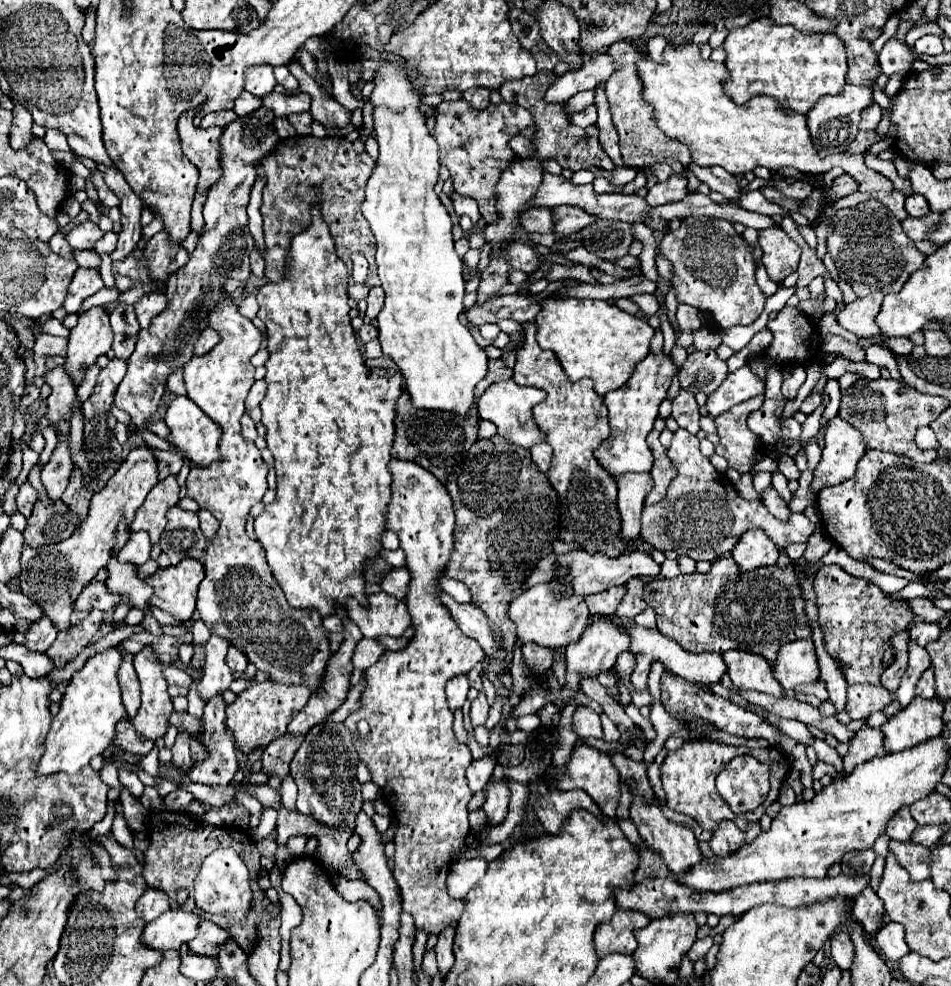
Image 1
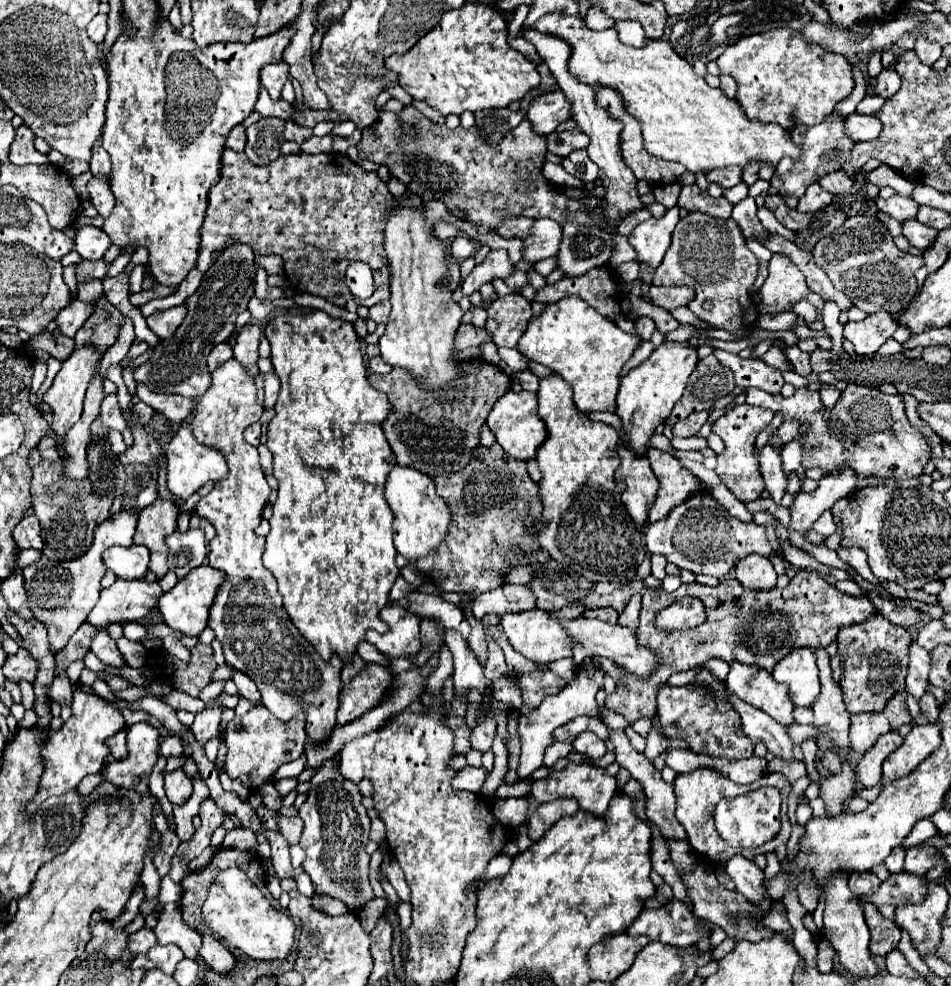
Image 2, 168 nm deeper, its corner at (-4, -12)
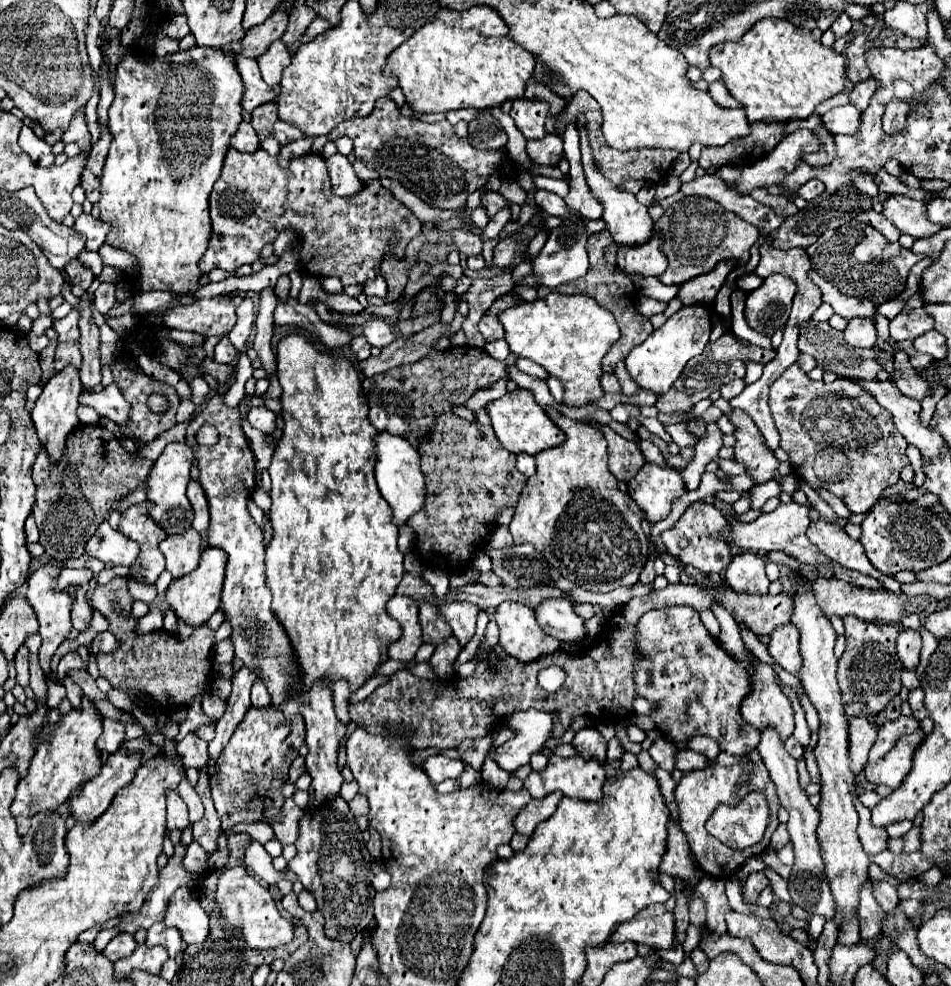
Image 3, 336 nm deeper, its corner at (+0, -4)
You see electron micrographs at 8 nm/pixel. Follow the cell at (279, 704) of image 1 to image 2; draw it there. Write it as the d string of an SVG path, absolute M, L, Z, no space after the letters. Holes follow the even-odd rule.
M265 705L251 707L243 717L235 717L225 731L227 757L225 757L225 773L231 779L239 779L247 789L257 789L265 783L273 783L273 773L289 761L295 761L303 755L307 733L305 733L305 713L299 713L291 723L277 721L265 709Z

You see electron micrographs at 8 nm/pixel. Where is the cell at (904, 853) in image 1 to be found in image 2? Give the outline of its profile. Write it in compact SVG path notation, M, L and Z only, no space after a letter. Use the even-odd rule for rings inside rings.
M895 847L893 853L885 859L885 867L889 869L889 873L901 873L903 871L903 859L905 859L905 849Z

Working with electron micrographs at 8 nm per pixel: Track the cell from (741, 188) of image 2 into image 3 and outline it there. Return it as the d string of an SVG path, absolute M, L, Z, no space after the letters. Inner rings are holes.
M725 165L725 167L719 167L717 171L717 177L723 179L725 183L735 183L741 175L741 169L739 167L733 167L733 165Z

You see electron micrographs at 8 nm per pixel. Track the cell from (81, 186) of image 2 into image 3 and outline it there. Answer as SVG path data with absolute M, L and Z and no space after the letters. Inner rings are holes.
M83 109L81 113L73 119L73 123L69 125L69 129L63 133L63 141L73 141L81 147L81 151L87 155L89 149L91 149L91 135L87 131L87 125L85 125L85 115L83 115Z

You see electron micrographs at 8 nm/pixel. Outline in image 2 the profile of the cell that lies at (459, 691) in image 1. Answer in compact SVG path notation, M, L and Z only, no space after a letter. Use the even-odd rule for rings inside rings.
M455 629L445 633L445 645L453 655L453 679L455 679L455 695L465 695L467 689L477 687L479 691L491 691L491 681L485 679L483 667L477 661L477 655L471 651L467 641Z

